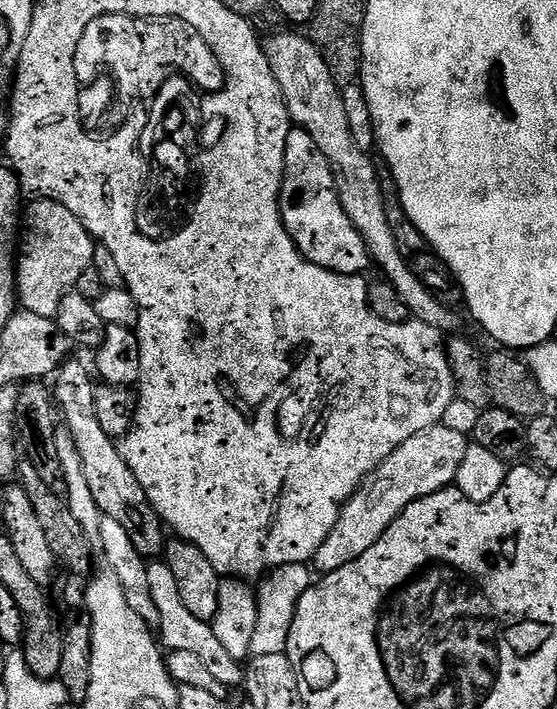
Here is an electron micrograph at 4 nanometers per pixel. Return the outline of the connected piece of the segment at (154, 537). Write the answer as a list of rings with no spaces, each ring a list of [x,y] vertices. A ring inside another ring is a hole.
[[[65,367],[62,372],[64,384],[58,385],[56,392],[54,388],[54,400],[59,407],[61,404],[65,408],[62,420],[63,423],[64,420],[68,423],[68,428],[72,431],[71,439],[74,441],[76,452],[80,455],[86,486],[90,486],[90,494],[94,494],[94,502],[101,513],[114,518],[114,522],[120,523],[126,529],[126,534],[130,534],[130,542],[134,542],[134,550],[138,550],[140,556],[159,557],[156,555],[159,552],[161,555],[166,548],[165,529],[162,527],[160,515],[153,510],[152,503],[146,498],[138,478],[134,478],[134,470],[126,466],[123,451],[118,447],[117,441],[107,436],[102,426],[98,426],[93,389],[80,388],[84,384],[83,374],[76,368],[67,368]],[[76,388],[80,389],[76,392]]]

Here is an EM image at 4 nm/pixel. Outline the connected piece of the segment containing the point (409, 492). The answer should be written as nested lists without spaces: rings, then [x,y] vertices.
[[[443,426],[427,428],[414,434],[414,438],[406,438],[406,442],[387,456],[342,505],[334,530],[330,530],[326,542],[318,546],[314,557],[315,571],[327,574],[342,570],[342,566],[362,558],[362,554],[382,538],[382,534],[415,500],[449,487],[456,479],[462,458],[466,458],[469,443],[468,436]]]

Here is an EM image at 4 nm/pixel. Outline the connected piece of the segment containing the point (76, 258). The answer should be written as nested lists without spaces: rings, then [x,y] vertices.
[[[33,199],[22,212],[22,231],[14,260],[19,307],[30,314],[55,317],[62,298],[75,289],[86,269],[93,267],[97,247],[97,241],[64,206],[52,200]]]

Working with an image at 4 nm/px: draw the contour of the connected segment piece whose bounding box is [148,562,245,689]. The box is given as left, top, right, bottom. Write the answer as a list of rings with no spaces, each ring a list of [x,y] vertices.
[[[166,562],[149,563],[148,582],[150,598],[154,598],[154,606],[158,606],[158,618],[160,619],[158,636],[163,647],[172,652],[185,652],[193,661],[201,660],[205,670],[222,687],[239,689],[243,685],[245,673],[241,661],[230,658],[230,654],[226,654],[226,648],[222,646],[222,642],[218,642],[218,638],[212,632],[211,623],[194,618],[194,614],[190,614],[190,610],[186,610],[186,606],[178,594],[178,584],[174,582],[172,567]]]

